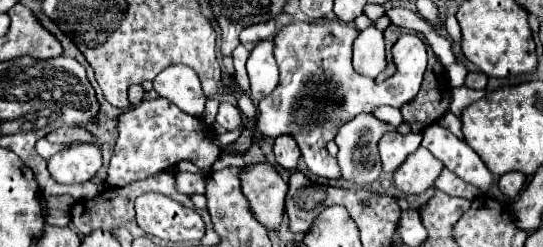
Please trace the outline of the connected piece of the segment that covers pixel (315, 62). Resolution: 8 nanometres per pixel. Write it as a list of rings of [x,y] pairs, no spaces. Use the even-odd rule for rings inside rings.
[[[297,21],[281,27],[273,37],[273,57],[279,65],[279,85],[275,87],[273,95],[261,99],[255,125],[241,133],[241,137],[235,141],[233,153],[245,151],[255,133],[263,133],[273,139],[279,135],[291,135],[313,175],[339,179],[341,171],[337,159],[327,153],[327,141],[335,139],[339,127],[359,113],[373,113],[381,105],[399,109],[401,105],[409,103],[417,95],[427,67],[425,43],[413,33],[403,34],[391,49],[397,73],[385,83],[377,85],[373,79],[359,75],[351,65],[351,45],[357,35],[359,31],[355,27],[339,21]]]

